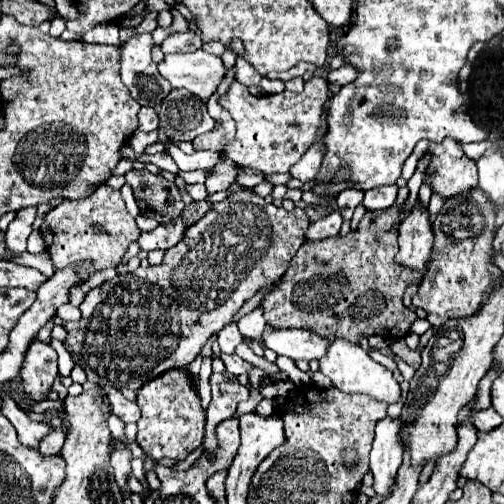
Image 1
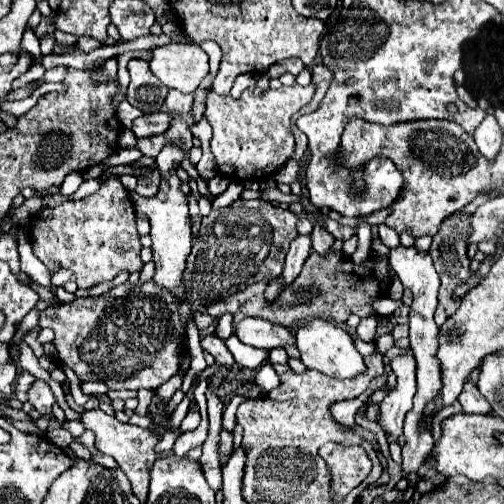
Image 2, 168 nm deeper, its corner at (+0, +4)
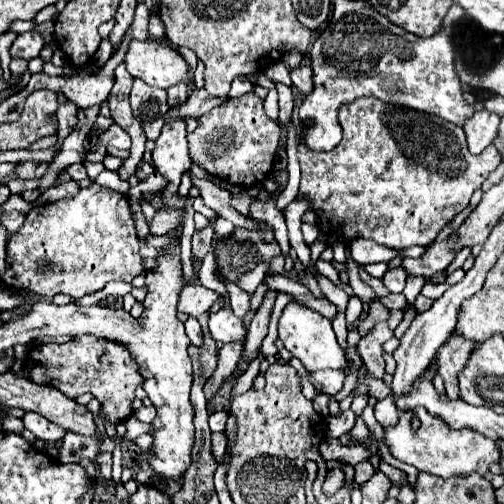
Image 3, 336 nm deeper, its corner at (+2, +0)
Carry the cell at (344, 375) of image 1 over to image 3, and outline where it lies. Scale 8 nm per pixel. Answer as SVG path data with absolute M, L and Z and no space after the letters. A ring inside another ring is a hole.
M289 302L283 308L283 314L279 318L279 338L285 344L285 348L295 358L299 358L301 364L309 372L317 372L317 370L325 370L325 368L337 370L337 368L345 368L345 364L347 364L345 354L335 340L335 332L333 332L331 322L325 316L321 316L319 312L309 310L299 302Z

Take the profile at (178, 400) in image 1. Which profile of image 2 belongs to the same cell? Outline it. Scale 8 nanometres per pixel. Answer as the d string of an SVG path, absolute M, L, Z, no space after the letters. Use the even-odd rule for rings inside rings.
M99 408L83 412L81 422L85 424L85 428L89 428L89 430L95 432L95 446L97 446L97 450L103 452L103 454L109 454L109 456L113 456L117 460L119 468L131 480L133 494L141 502L145 502L145 496L147 496L147 490L149 490L150 485L150 471L155 460L159 458L154 448L155 444L161 440L161 432L159 430L151 430L151 428L123 424L117 418L113 418L113 416L103 412L103 410L99 410Z

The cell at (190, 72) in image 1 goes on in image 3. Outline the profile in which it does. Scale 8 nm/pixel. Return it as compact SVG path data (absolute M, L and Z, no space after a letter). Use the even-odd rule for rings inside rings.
M131 40L125 66L133 78L143 80L149 86L169 88L173 84L189 84L189 68L181 54L149 40Z

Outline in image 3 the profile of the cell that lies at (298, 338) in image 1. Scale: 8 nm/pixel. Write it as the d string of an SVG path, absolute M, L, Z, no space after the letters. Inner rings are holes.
M221 308L219 312L209 316L209 334L215 342L227 344L231 340L243 340L247 330L243 328L243 322L233 314L231 308Z

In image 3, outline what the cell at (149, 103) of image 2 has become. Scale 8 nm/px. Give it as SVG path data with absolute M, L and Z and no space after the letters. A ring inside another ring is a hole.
M135 80L131 90L131 110L141 122L147 140L157 140L165 124L165 114L169 110L167 92L161 88L147 86L141 80Z

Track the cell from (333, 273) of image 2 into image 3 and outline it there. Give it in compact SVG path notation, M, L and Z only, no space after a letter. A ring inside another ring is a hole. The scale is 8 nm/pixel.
M185 286L181 290L179 302L177 302L177 310L183 312L183 314L199 316L199 314L207 312L213 302L215 302L215 294L211 290L195 288L195 286Z

